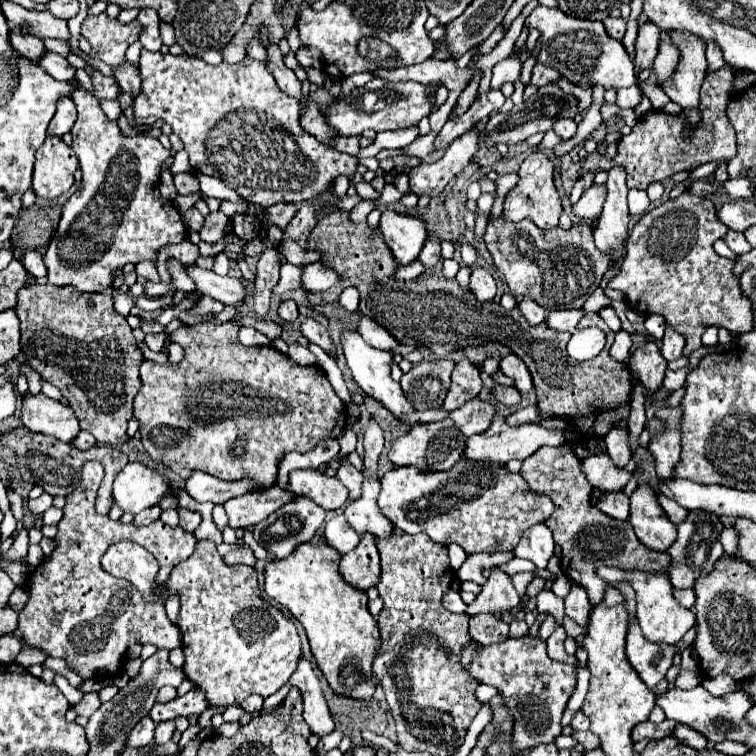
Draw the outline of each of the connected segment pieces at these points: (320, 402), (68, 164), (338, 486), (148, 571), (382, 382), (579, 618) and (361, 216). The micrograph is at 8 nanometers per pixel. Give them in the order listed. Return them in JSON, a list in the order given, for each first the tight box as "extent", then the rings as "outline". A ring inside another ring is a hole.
[{"extent":[134,313,346,493],"outline":[[[240,313],[236,314],[234,321],[228,321],[228,323],[214,323],[214,321],[204,321],[204,323],[198,323],[198,325],[192,325],[192,327],[180,327],[172,333],[172,341],[178,343],[184,351],[186,351],[186,357],[182,359],[182,363],[178,365],[156,365],[154,361],[144,361],[142,367],[140,367],[140,375],[142,375],[142,387],[134,399],[134,417],[138,417],[140,421],[140,433],[142,433],[142,443],[146,447],[146,451],[150,453],[150,457],[158,463],[162,463],[164,467],[172,469],[174,473],[178,471],[194,471],[194,469],[200,469],[200,471],[206,471],[208,475],[214,475],[218,479],[224,479],[224,481],[238,481],[238,479],[250,479],[254,483],[254,489],[252,493],[258,493],[258,491],[264,491],[264,489],[270,489],[276,485],[276,475],[278,475],[278,465],[282,461],[282,457],[290,451],[299,451],[300,453],[306,453],[312,451],[324,437],[340,437],[344,427],[346,427],[346,405],[344,401],[334,393],[332,389],[332,383],[328,381],[326,373],[316,367],[316,365],[296,365],[290,357],[286,357],[284,353],[276,351],[274,347],[266,345],[266,347],[244,347],[240,341],[238,341],[238,329],[242,327],[239,322]]]},{"extent":[32,137,78,199],"outline":[[[48,137],[36,151],[36,165],[32,177],[32,189],[36,197],[56,199],[74,185],[74,171],[78,159],[74,151],[60,139]]]},{"extent":[290,469,348,511],"outline":[[[296,469],[290,473],[290,489],[296,495],[308,497],[326,511],[340,509],[348,499],[348,489],[336,479],[318,469]]]},{"extent":[102,541,300,707],"outline":[[[132,541],[112,545],[102,557],[102,567],[114,577],[128,579],[146,601],[168,601],[174,593],[180,597],[178,629],[186,655],[182,671],[206,693],[208,707],[240,705],[252,693],[268,697],[296,669],[300,637],[292,619],[262,599],[256,569],[226,565],[216,551],[216,543],[198,541],[194,553],[174,567],[164,585],[156,583],[156,559]]]},{"extent":[342,329,414,419],"outline":[[[342,329],[342,349],[344,349],[344,357],[346,357],[346,363],[352,371],[352,377],[354,381],[362,387],[362,391],[370,397],[374,397],[376,401],[380,401],[396,419],[408,411],[412,411],[414,407],[406,401],[404,397],[404,391],[400,387],[400,383],[392,381],[390,377],[390,367],[392,367],[392,353],[386,353],[386,351],[380,351],[380,349],[374,349],[370,345],[364,343],[362,335],[358,331],[348,331],[348,329]]]},{"extent":[564,585,590,629],"outline":[[[572,585],[572,591],[564,597],[564,603],[566,603],[566,615],[572,617],[582,629],[586,629],[590,617],[590,603],[584,587]]]},{"extent":[348,199,374,223],"outline":[[[364,199],[360,201],[352,211],[348,211],[348,217],[350,217],[350,223],[362,223],[366,219],[366,215],[374,209],[374,201],[370,199]]]}]

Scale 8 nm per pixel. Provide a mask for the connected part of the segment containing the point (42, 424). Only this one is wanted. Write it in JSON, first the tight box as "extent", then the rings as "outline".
{"extent":[22,393,80,441],"outline":[[[44,393],[22,395],[22,425],[34,433],[52,435],[60,441],[72,441],[80,427],[70,407],[46,397]]]}

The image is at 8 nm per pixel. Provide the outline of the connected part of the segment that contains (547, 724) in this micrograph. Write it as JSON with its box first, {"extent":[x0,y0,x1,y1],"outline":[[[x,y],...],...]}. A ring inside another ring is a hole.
{"extent":[462,615,576,751],"outline":[[[548,615],[540,627],[540,637],[536,639],[530,635],[520,639],[508,637],[502,643],[484,647],[480,655],[476,655],[472,647],[464,647],[462,653],[462,663],[468,667],[468,671],[472,671],[480,683],[494,685],[504,695],[506,705],[510,707],[516,721],[514,747],[520,751],[532,749],[536,743],[552,743],[554,737],[560,735],[560,717],[576,685],[575,669],[571,665],[552,660],[547,654],[546,640],[558,627],[558,621]]]}

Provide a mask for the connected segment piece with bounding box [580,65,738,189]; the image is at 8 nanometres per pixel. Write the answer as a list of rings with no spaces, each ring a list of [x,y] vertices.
[[[728,65],[722,69],[708,73],[702,89],[700,89],[700,109],[704,113],[704,121],[700,121],[700,127],[696,129],[696,135],[692,139],[680,139],[680,131],[684,125],[684,119],[676,115],[668,115],[664,111],[650,111],[632,127],[632,131],[618,143],[618,155],[610,161],[602,155],[588,155],[582,163],[582,171],[608,171],[616,163],[622,163],[628,169],[628,187],[634,189],[646,189],[654,181],[664,181],[672,177],[678,171],[692,171],[702,163],[710,161],[730,161],[736,157],[736,135],[730,127],[728,117],[724,115],[730,87],[734,79],[734,71],[728,71]]]

